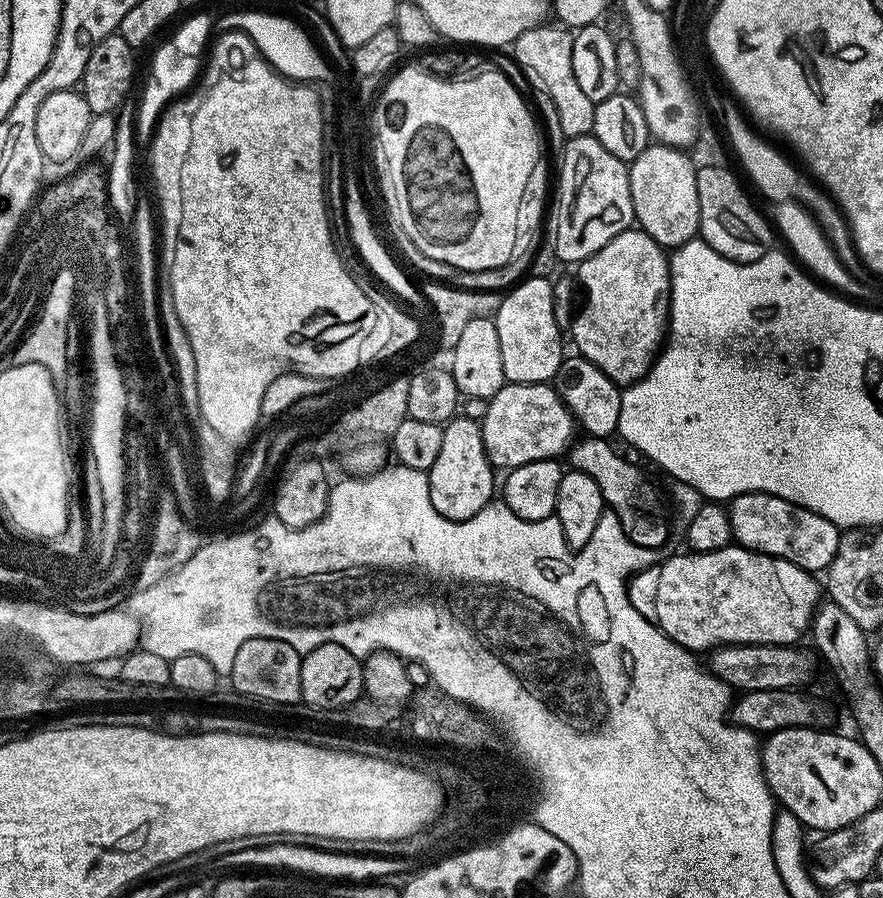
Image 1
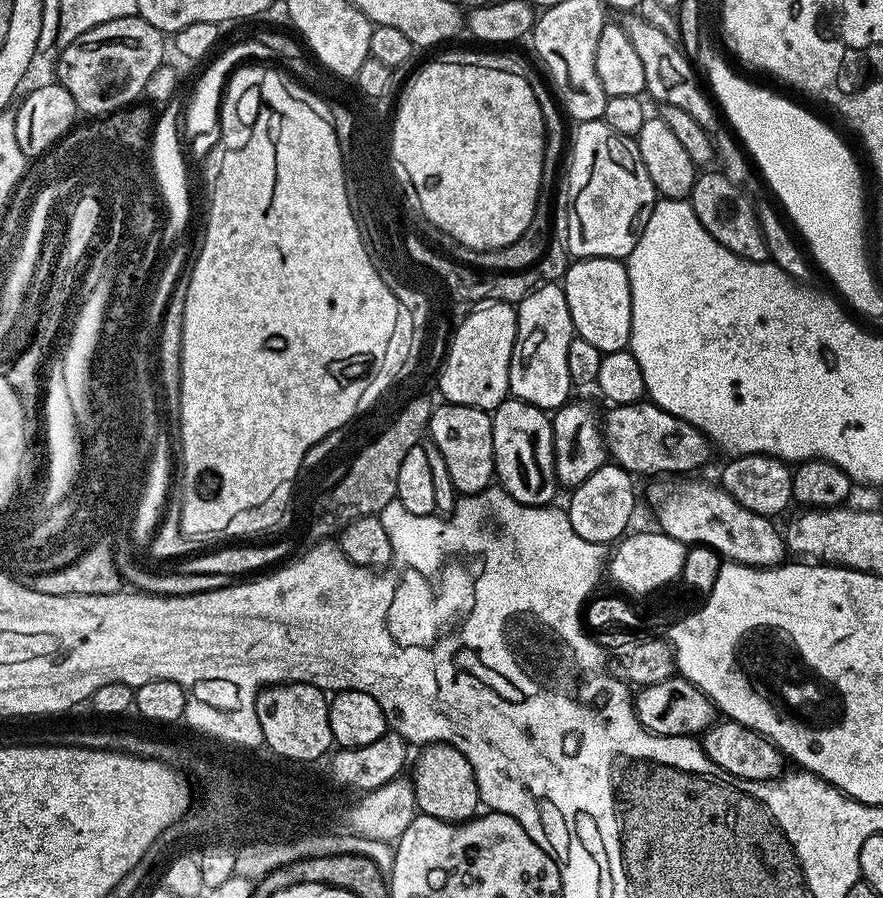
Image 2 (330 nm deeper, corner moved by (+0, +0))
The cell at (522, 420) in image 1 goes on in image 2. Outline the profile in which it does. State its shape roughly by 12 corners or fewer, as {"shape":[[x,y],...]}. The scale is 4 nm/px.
{"shape":[[651,402],[602,416],[608,455],[643,478],[692,474],[714,452]]}

